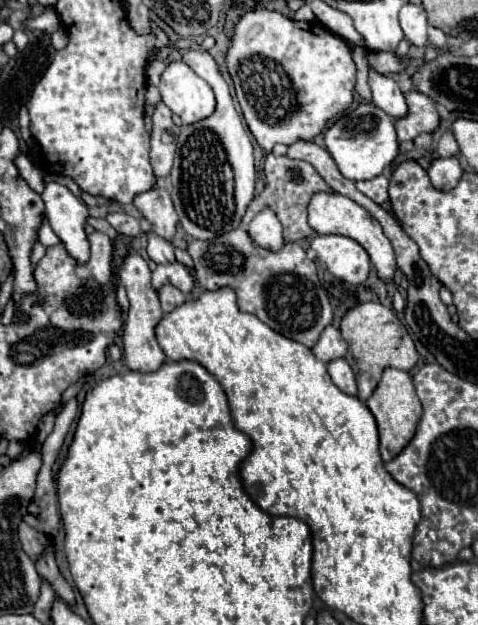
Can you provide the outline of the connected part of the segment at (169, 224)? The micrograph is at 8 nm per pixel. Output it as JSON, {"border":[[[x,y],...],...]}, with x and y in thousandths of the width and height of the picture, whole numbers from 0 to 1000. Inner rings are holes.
{"border":[[[335,288],[326,304],[310,304],[301,310],[289,310],[280,320],[280,330],[293,336],[293,342],[314,355],[314,371],[331,374],[335,381],[347,381],[351,387],[368,374],[372,342],[360,330],[356,307],[347,301],[347,291]]]}

